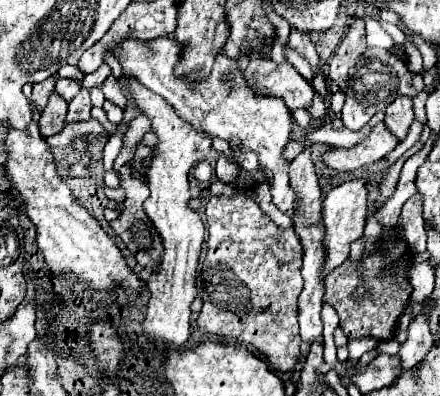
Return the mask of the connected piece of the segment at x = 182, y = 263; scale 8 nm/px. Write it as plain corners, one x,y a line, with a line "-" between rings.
124,76
124,84
140,112
152,120
152,132
158,138
158,144
152,146
152,158
148,166
150,198
144,202
144,210
162,236
164,256
160,270
146,280
146,286
150,290
150,302
144,320
144,336
146,342
154,348
184,348
190,338
190,304
196,298
196,266
206,232
200,214
190,210
188,206
192,198
190,170
206,158
212,148
212,140
208,140
208,136
200,136
200,132
196,132
188,122
184,122
168,102
160,100
160,96
156,96
154,92
148,92
148,88
140,86
136,78

